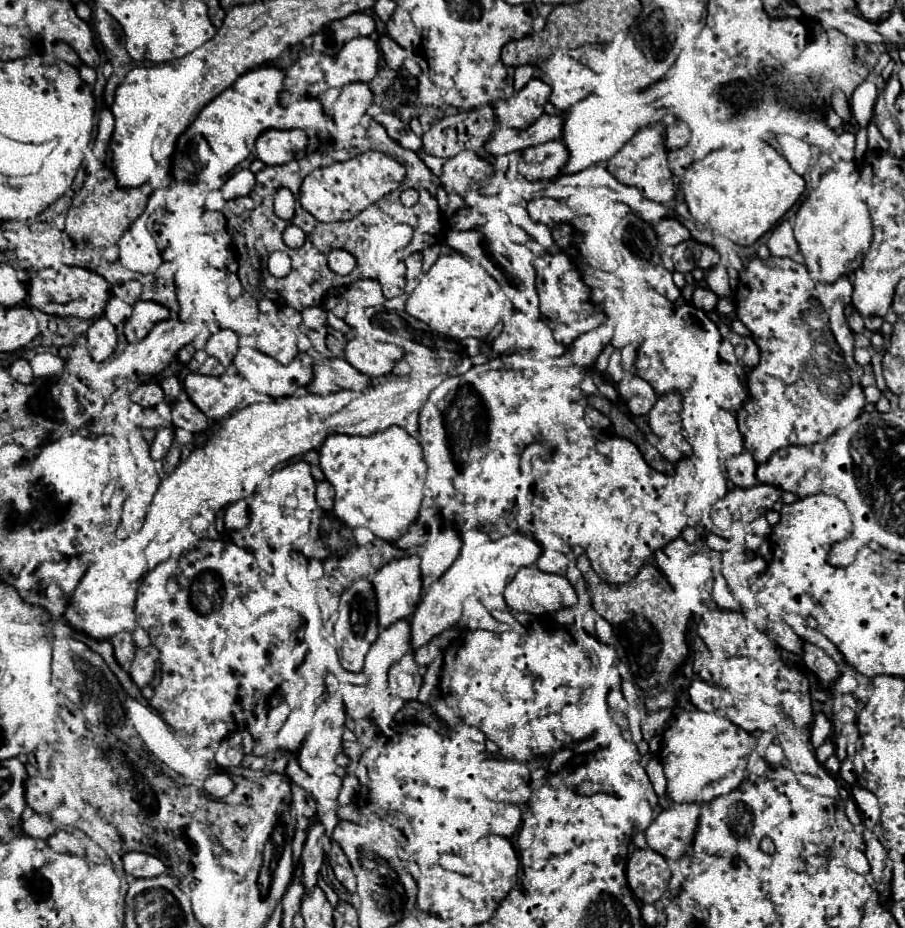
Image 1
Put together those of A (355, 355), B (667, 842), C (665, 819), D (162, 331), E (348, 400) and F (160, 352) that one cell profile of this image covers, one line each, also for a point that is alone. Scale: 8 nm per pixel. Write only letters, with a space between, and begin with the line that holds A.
A
B C
D F
E

